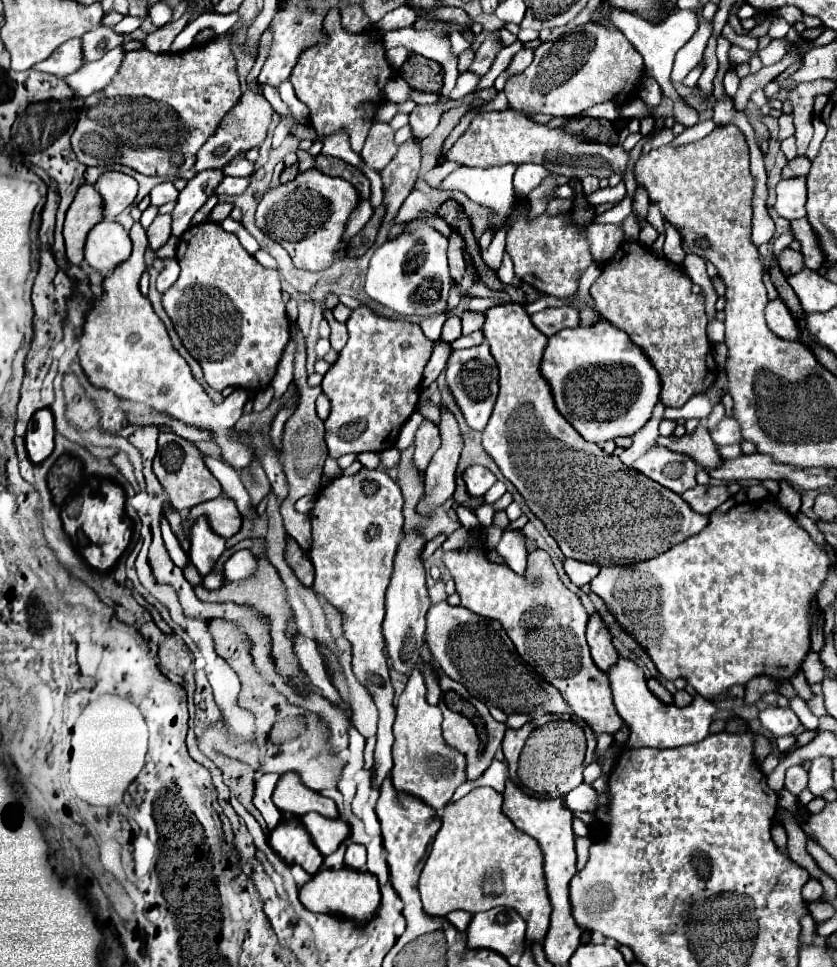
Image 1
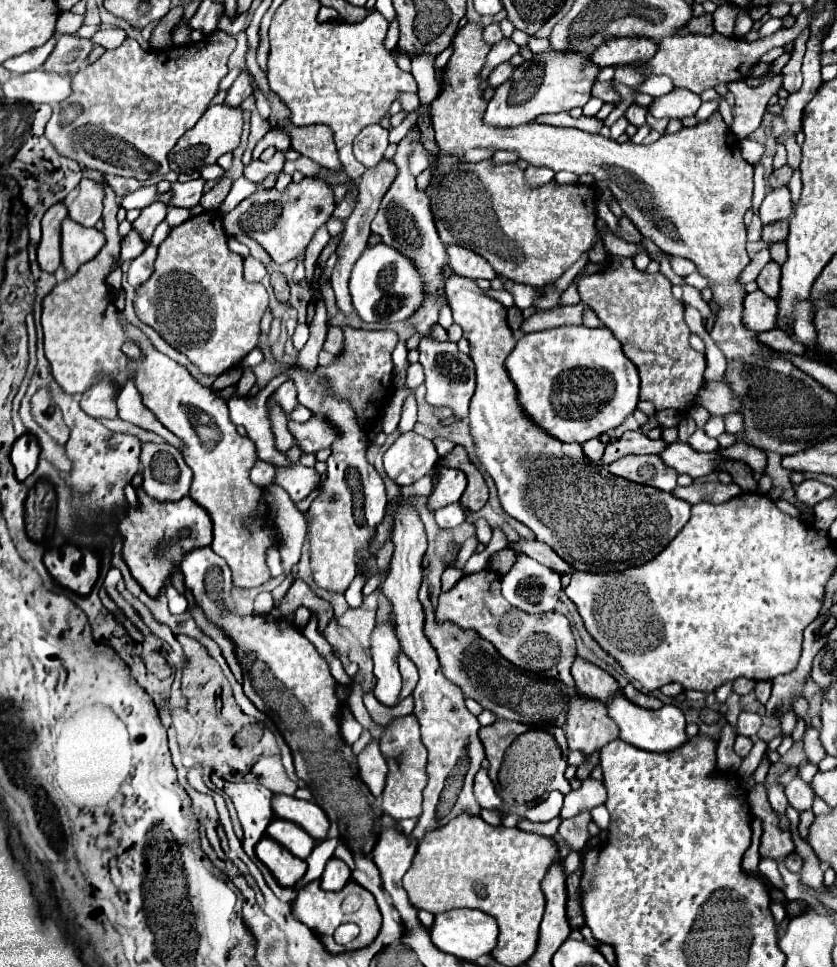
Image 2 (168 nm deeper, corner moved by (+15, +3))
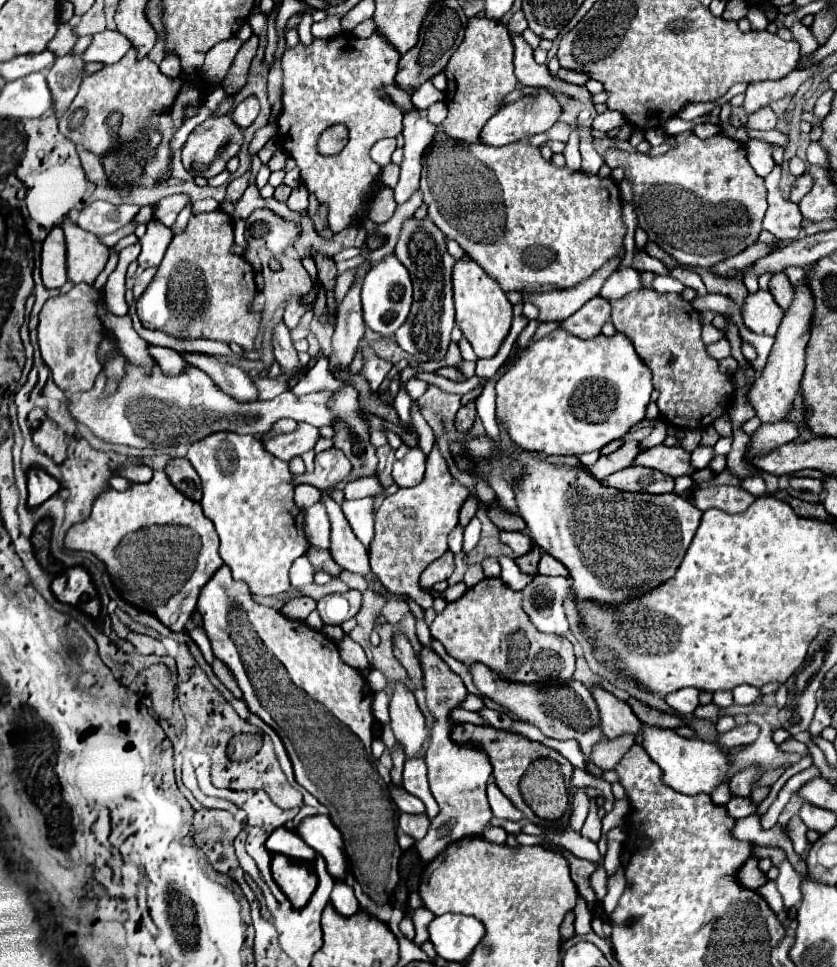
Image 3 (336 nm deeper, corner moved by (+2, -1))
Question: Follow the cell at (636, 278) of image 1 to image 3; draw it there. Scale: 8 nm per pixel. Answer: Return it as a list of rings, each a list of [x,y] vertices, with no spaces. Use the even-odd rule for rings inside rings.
[[[636,290],[620,300],[612,300],[612,324],[636,348],[636,354],[652,370],[654,386],[660,390],[656,400],[664,420],[682,430],[702,430],[726,414],[734,392],[730,374],[720,372],[718,362],[708,356],[702,342],[698,312],[680,294],[658,294]]]

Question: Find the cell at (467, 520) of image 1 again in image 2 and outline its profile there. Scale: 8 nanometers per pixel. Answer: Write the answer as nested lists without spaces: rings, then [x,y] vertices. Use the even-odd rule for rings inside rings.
[[[479,519],[475,522],[475,528],[479,542],[487,546],[491,538],[491,526],[487,524],[487,520]]]

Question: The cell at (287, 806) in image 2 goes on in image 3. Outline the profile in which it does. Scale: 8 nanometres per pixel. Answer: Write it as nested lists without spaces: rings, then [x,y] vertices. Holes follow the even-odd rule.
[[[310,816],[298,826],[298,836],[314,848],[326,862],[326,870],[334,880],[346,880],[346,858],[344,858],[344,842],[338,828],[332,824],[328,816]]]

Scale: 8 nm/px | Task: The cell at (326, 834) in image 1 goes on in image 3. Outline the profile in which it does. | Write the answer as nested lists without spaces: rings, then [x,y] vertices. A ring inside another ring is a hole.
[[[276,828],[272,836],[266,840],[266,850],[272,854],[286,854],[288,858],[304,862],[310,862],[316,856],[316,852],[310,850],[310,846],[306,846],[304,840],[288,828]]]

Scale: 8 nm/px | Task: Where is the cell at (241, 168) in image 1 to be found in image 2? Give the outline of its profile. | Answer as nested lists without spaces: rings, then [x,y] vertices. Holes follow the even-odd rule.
[[[211,164],[211,166],[205,166],[205,168],[201,170],[201,176],[203,176],[205,180],[221,180],[221,178],[225,176],[225,170],[223,170],[219,164]]]

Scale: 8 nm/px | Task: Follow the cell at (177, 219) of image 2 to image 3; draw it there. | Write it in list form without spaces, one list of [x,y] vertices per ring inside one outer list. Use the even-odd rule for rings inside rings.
[[[206,198],[206,200],[198,200],[194,202],[194,208],[192,208],[192,214],[198,214],[198,212],[212,212],[212,210],[218,210],[220,204],[212,198]]]

